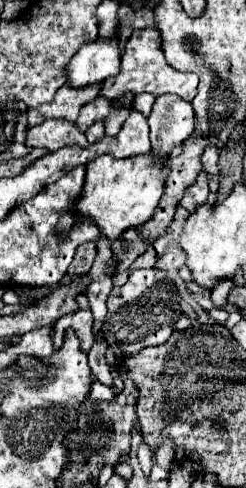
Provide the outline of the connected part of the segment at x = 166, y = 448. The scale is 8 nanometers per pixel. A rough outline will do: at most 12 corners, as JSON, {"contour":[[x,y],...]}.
{"contour":[[164,443],[156,451],[156,463],[168,469],[174,459],[174,449]]}

